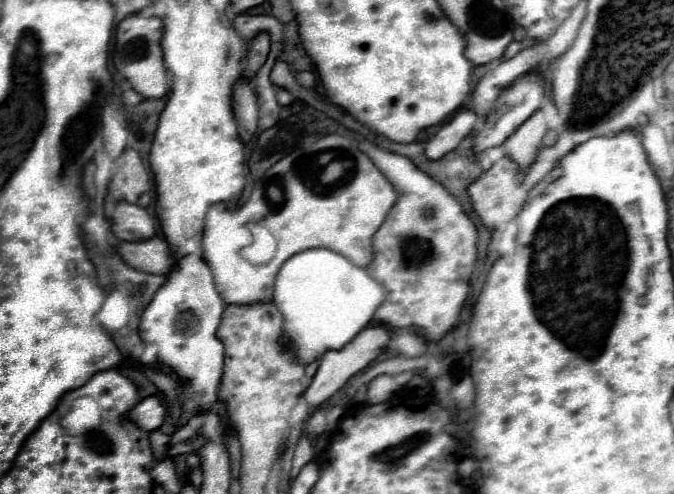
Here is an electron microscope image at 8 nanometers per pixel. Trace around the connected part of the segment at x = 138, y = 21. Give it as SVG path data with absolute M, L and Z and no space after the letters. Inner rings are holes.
M138 14L128 16L116 28L114 66L142 98L162 98L168 92L166 66L164 66L162 48L160 48L162 34L164 30L162 30L160 18L148 18L148 16L138 16Z

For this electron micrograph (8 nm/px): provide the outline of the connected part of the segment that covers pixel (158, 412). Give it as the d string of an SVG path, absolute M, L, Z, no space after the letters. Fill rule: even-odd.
M148 396L144 400L140 400L140 404L136 404L136 408L132 408L132 412L128 412L128 420L132 420L138 428L152 432L156 428L160 428L160 424L164 422L164 406L156 396Z

